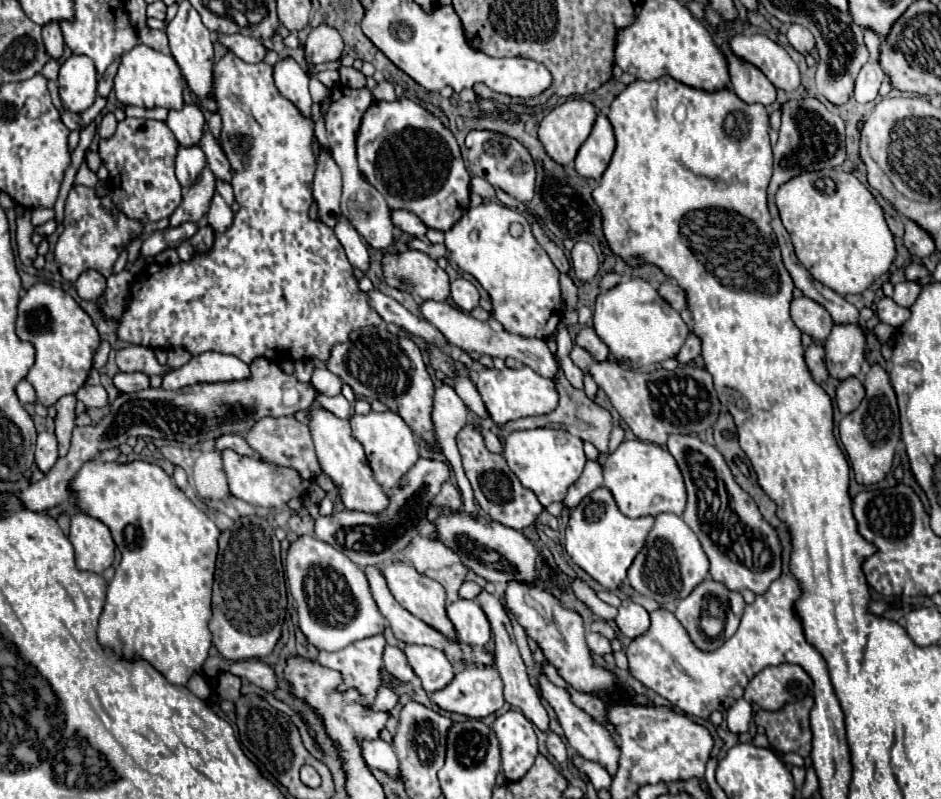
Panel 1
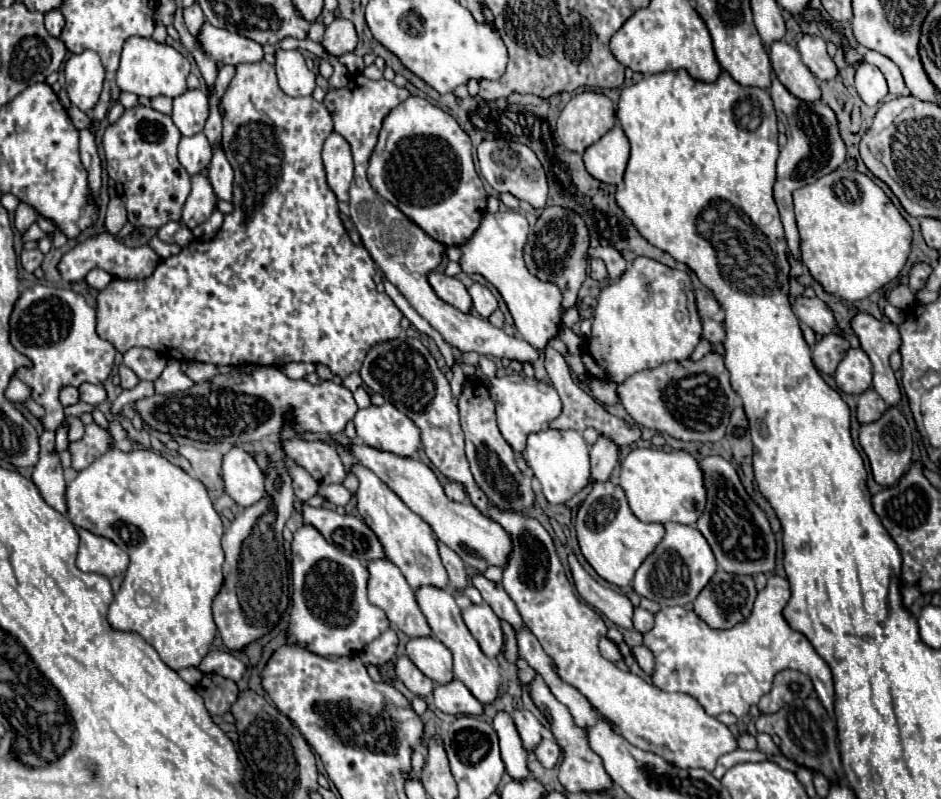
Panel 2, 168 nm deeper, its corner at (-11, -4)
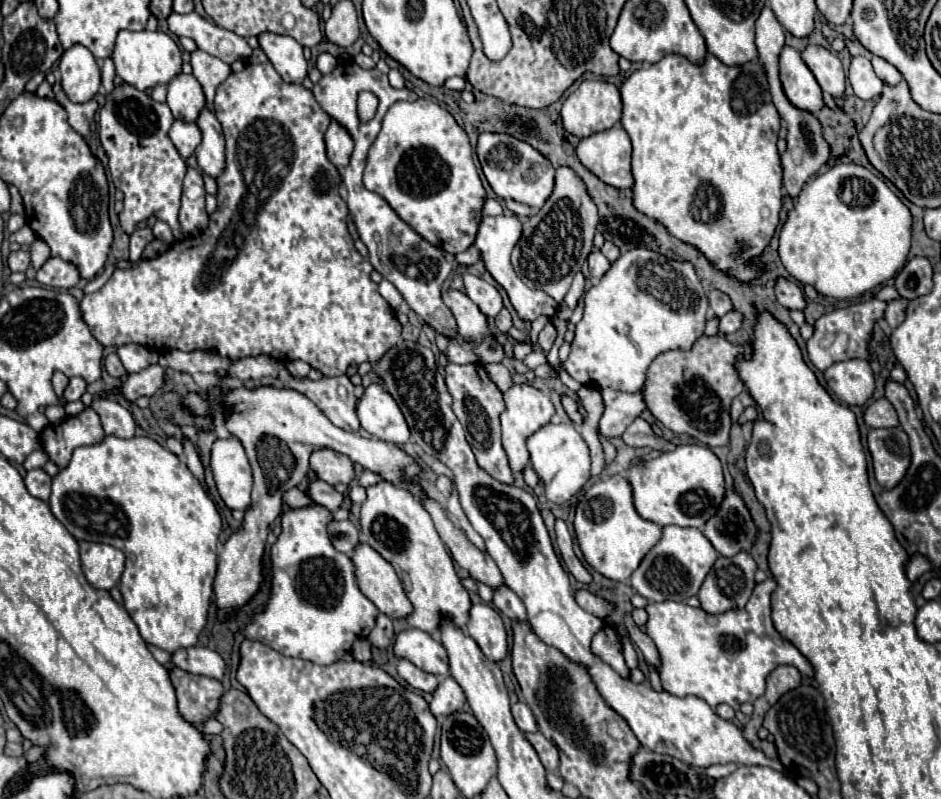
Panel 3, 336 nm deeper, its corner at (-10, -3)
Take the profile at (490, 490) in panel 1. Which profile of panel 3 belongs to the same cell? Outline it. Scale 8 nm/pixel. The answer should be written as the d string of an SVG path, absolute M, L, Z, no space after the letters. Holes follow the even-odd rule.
M448 363L448 367L446 367L446 385L450 389L450 395L454 397L452 409L454 409L458 421L462 423L462 427L466 431L466 441L470 443L470 447L476 455L478 467L482 467L498 483L514 485L514 475L512 475L506 451L500 443L498 415L504 411L504 399L502 399L500 389L488 377L486 369L476 367L476 365L480 365L480 363L472 363L472 365Z

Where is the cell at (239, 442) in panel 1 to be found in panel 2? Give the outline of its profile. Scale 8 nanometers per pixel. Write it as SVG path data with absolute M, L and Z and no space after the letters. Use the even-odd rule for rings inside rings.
M291 466L291 478L293 478L293 490L295 490L295 496L301 500L301 502L307 502L309 498L313 498L317 492L319 492L319 482L313 480L313 476L301 468L301 466Z

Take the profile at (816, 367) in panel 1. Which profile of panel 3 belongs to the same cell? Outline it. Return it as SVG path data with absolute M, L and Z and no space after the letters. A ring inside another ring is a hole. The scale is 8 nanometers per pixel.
M870 299L866 303L848 305L844 309L836 309L828 315L822 315L814 325L812 339L808 339L808 343L806 343L812 365L820 371L826 371L836 361L846 361L846 359L854 359L854 357L868 359L868 341L872 335L872 325L874 325L874 321L884 317L886 305L888 305L886 301Z

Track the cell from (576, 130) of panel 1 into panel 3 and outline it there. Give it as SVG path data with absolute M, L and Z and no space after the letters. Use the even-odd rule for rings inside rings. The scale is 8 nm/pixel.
M582 81L580 87L574 93L570 93L568 99L564 101L560 115L562 115L562 125L568 133L576 135L578 139L586 139L594 133L614 127L620 121L620 115L622 115L620 91L618 87L606 81Z

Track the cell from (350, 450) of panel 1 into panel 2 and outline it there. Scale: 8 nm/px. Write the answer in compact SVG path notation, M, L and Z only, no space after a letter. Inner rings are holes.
M361 464L353 466L353 474L359 478L359 490L357 490L357 510L363 518L363 522L377 534L385 556L401 570L407 584L413 590L419 590L421 586L435 586L435 588L447 588L449 576L445 566L441 564L439 550L437 550L437 538L431 526L415 512L407 508L407 504L393 492L385 482L381 482L371 470L367 470Z

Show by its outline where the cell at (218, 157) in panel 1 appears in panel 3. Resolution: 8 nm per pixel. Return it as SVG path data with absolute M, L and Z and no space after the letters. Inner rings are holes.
M196 49L190 53L190 63L192 63L192 75L198 79L198 83L204 89L206 95L206 109L214 113L214 95L218 85L230 75L230 67L222 63L220 59Z

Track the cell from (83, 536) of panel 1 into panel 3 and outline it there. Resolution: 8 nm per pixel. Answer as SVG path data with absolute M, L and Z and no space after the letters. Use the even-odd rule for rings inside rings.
M78 541L78 543L80 543L82 571L88 583L96 589L110 591L122 577L124 553L106 543L92 543L92 541Z

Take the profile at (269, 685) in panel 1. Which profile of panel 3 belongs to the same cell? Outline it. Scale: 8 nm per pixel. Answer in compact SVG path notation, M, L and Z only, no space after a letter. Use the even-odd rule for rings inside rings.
M188 647L172 653L172 661L178 669L184 669L194 675L206 675L222 679L226 673L226 661L208 647Z

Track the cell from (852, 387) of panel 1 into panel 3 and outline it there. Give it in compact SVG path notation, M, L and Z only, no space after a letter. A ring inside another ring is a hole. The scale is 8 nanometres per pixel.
M876 399L872 401L864 411L864 421L868 427L896 427L898 415L888 399Z

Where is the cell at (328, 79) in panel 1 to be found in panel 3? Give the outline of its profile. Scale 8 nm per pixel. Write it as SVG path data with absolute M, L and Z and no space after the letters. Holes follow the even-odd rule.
M322 53L320 57L318 57L318 61L316 61L316 67L320 69L320 73L322 75L326 75L326 73L330 73L334 67L336 67L336 57L332 57L330 53Z

